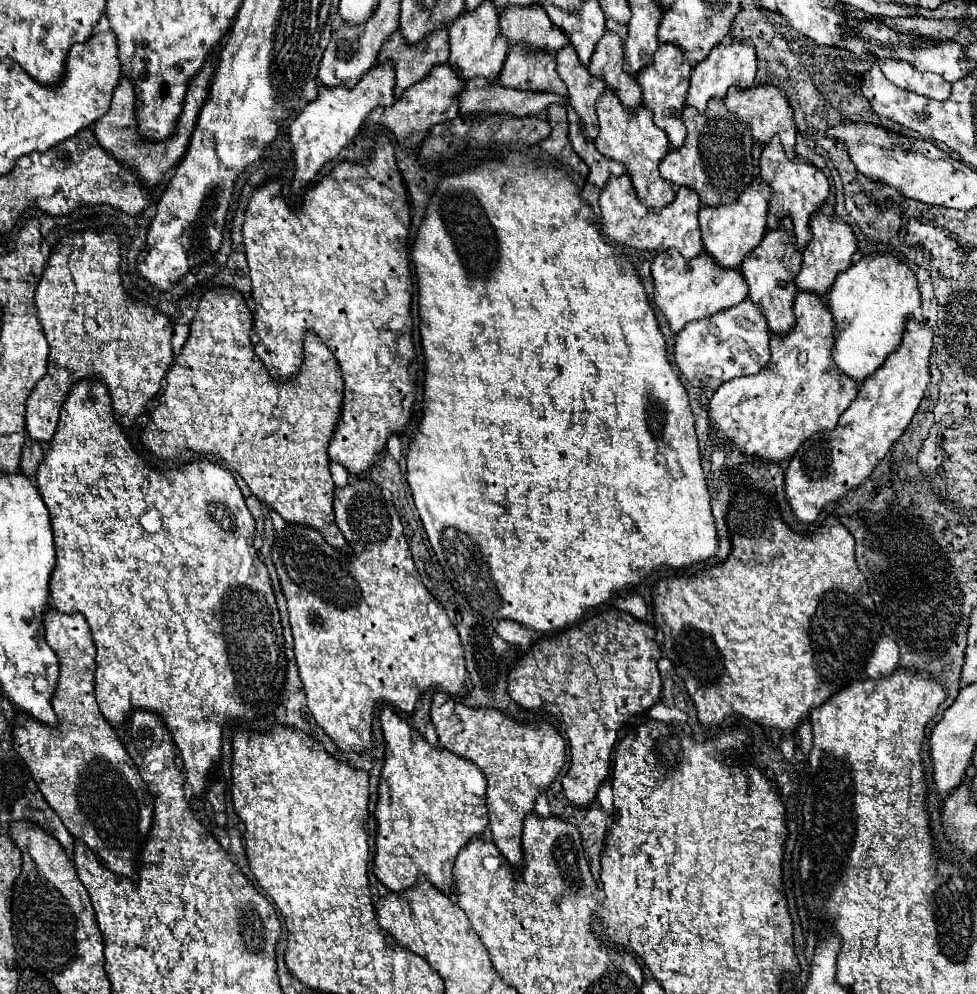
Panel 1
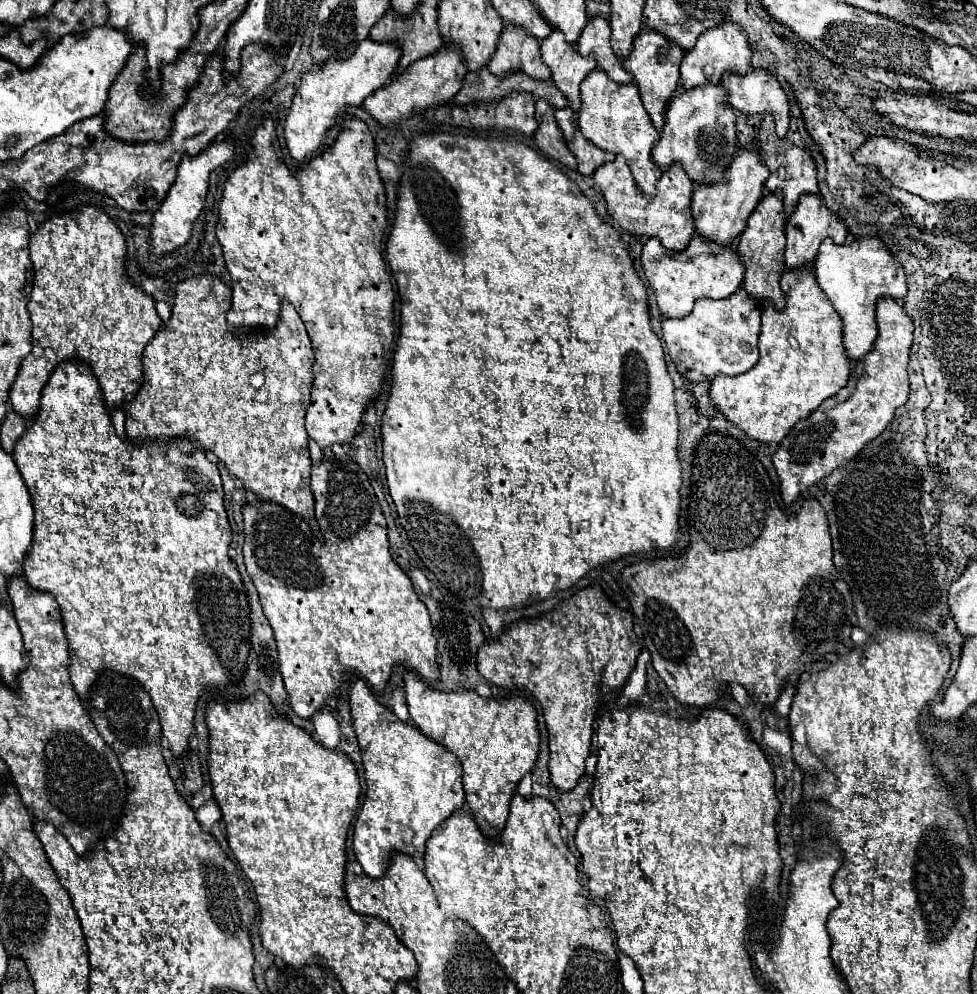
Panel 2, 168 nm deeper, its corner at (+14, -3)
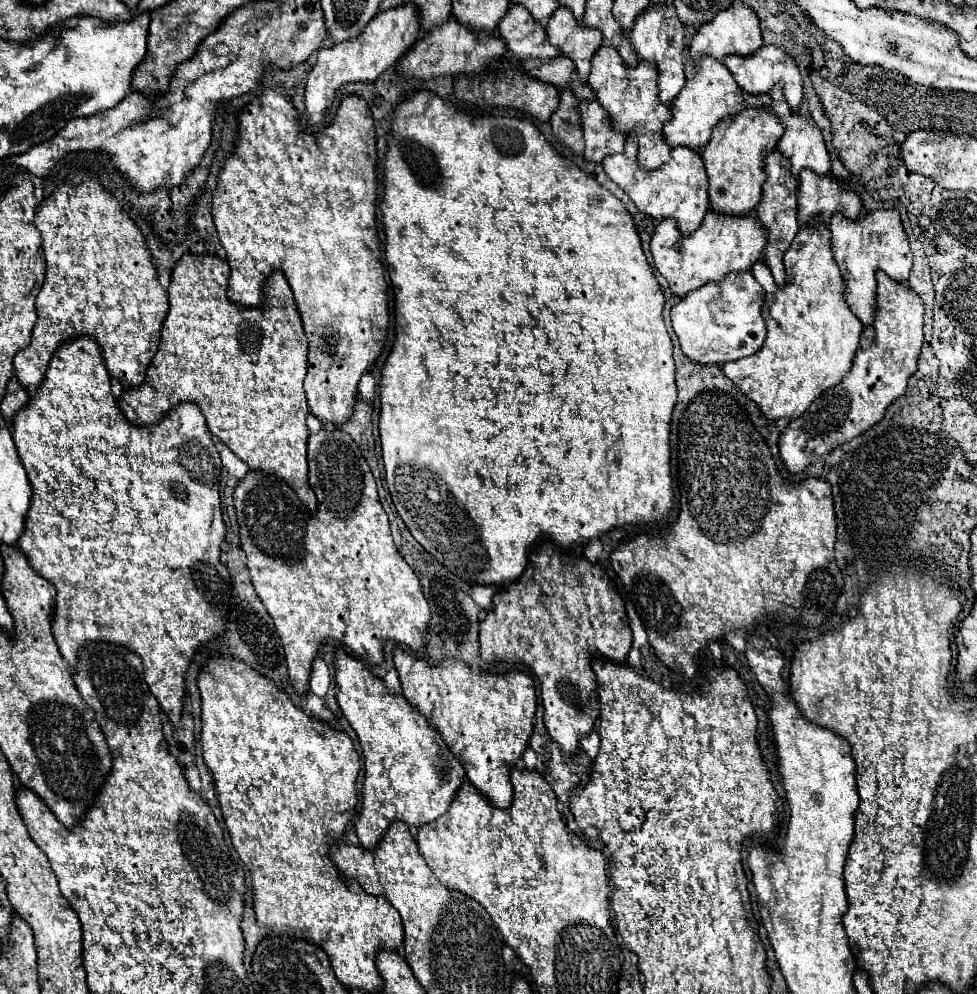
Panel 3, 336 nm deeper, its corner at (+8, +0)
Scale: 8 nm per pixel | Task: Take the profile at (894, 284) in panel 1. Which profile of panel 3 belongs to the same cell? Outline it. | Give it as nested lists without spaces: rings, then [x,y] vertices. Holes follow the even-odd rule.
[[[879,209],[867,213],[857,221],[839,219],[839,215],[835,215],[835,219],[829,221],[829,231],[833,259],[839,265],[845,281],[843,299],[847,301],[849,309],[857,315],[857,319],[863,323],[863,327],[869,327],[875,321],[875,273],[885,271],[893,281],[905,283],[913,267],[913,255],[909,251],[909,241],[901,225],[901,217],[895,209]]]

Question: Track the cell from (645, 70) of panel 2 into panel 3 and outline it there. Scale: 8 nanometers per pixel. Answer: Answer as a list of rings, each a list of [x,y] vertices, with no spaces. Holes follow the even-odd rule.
[[[663,3],[663,7],[647,7],[643,15],[635,19],[635,27],[631,31],[631,45],[639,59],[651,61],[657,65],[659,71],[659,99],[663,105],[671,107],[677,93],[683,89],[685,73],[683,73],[683,55],[685,55],[685,27],[679,23],[679,17],[675,15],[675,7],[671,3]]]

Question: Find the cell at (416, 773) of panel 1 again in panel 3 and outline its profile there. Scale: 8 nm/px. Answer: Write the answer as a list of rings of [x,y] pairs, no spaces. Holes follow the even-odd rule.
[[[337,651],[335,677],[339,685],[339,707],[355,729],[365,755],[363,803],[355,831],[361,847],[373,851],[391,823],[403,821],[407,827],[419,829],[447,813],[465,781],[465,769],[445,747],[437,729],[403,695],[391,695],[385,683],[373,677],[359,659]]]

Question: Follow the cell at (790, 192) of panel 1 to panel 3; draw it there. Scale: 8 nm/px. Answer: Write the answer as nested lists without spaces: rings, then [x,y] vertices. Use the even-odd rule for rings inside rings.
[[[775,87],[775,91],[771,93],[771,99],[773,99],[773,103],[771,103],[771,113],[785,125],[785,133],[783,133],[783,137],[779,139],[775,151],[779,151],[783,157],[787,157],[787,159],[791,161],[791,175],[793,175],[793,177],[799,177],[799,173],[801,173],[803,169],[811,169],[811,171],[815,171],[817,175],[827,175],[827,173],[831,171],[831,161],[829,161],[829,153],[827,153],[827,147],[825,147],[821,129],[817,129],[815,125],[811,125],[811,123],[809,123],[807,119],[803,119],[799,113],[791,113],[791,111],[789,111],[781,87]]]

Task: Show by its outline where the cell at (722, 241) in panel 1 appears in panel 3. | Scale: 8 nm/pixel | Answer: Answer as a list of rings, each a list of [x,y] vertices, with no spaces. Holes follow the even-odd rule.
[[[745,109],[735,117],[723,119],[715,131],[711,143],[703,149],[701,157],[709,181],[711,211],[717,215],[745,217],[753,213],[761,201],[761,189],[767,179],[765,157],[777,147],[783,135],[783,125],[769,113],[769,109]]]

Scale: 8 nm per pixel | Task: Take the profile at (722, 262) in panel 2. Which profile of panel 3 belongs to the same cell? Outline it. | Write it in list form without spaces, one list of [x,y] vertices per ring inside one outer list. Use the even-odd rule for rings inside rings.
[[[707,211],[701,227],[689,237],[679,233],[673,219],[663,219],[651,239],[655,267],[679,299],[709,281],[723,281],[727,273],[751,271],[751,267],[759,261],[759,251],[763,251],[763,231],[759,231],[753,215],[747,215],[747,219],[727,219],[727,223],[719,223],[719,219]]]

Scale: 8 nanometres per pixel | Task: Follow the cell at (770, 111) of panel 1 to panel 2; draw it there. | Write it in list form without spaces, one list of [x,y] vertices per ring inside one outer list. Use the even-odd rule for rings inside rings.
[[[753,68],[745,76],[723,74],[723,88],[729,92],[729,104],[741,114],[771,112],[777,134],[783,138],[789,126],[789,100],[773,74],[763,68]]]

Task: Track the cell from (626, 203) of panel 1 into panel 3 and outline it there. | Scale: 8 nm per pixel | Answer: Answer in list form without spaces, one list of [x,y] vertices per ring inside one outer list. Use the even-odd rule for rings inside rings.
[[[627,135],[625,151],[619,155],[605,157],[601,165],[609,175],[609,179],[615,181],[629,195],[629,199],[641,213],[653,219],[671,217],[677,221],[677,227],[683,235],[695,233],[707,213],[707,173],[703,171],[701,153],[691,151],[689,147],[675,147],[671,151],[671,161],[667,163],[667,167],[655,171],[639,169],[635,155],[637,155],[635,135]]]

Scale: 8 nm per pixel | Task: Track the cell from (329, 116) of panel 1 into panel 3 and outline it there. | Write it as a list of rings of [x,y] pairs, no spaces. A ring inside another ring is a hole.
[[[399,7],[399,11],[385,11],[375,15],[359,39],[319,49],[317,63],[305,83],[305,107],[309,125],[323,121],[323,115],[333,105],[339,87],[345,83],[373,83],[381,73],[397,63],[417,43],[417,39],[419,23],[415,23],[415,11],[411,11],[411,7]]]

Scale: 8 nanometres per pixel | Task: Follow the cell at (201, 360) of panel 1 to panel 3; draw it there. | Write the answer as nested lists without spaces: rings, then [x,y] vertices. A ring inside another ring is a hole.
[[[185,255],[171,273],[169,285],[169,313],[161,327],[159,351],[147,367],[145,383],[133,389],[125,389],[119,397],[119,407],[133,425],[159,423],[171,409],[181,403],[195,403],[207,419],[209,431],[227,445],[239,459],[243,459],[251,471],[271,473],[281,477],[297,497],[307,505],[311,513],[317,511],[317,499],[309,487],[307,469],[307,415],[309,405],[305,399],[303,381],[307,375],[309,341],[303,331],[301,315],[297,311],[293,291],[285,275],[273,273],[267,279],[265,309],[237,309],[227,297],[229,265],[213,255]]]

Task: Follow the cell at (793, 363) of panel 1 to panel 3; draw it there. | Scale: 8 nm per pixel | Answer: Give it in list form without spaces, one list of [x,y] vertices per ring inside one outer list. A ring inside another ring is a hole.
[[[827,225],[821,227],[819,231],[799,231],[797,237],[793,239],[793,245],[787,251],[785,259],[785,271],[787,271],[787,283],[783,289],[775,285],[771,279],[771,273],[763,263],[755,263],[751,269],[753,277],[761,283],[765,289],[765,301],[761,307],[761,315],[767,323],[767,337],[763,347],[747,357],[739,359],[735,363],[725,363],[723,371],[725,375],[745,393],[749,401],[753,401],[761,415],[765,419],[777,421],[777,419],[787,419],[795,421],[799,415],[803,415],[809,405],[829,387],[835,387],[843,381],[843,377],[851,371],[851,363],[855,359],[857,347],[859,347],[859,337],[863,333],[863,325],[859,319],[851,313],[847,303],[841,297],[843,291],[843,279],[839,275],[839,267],[833,263],[831,255],[831,233],[827,231]]]

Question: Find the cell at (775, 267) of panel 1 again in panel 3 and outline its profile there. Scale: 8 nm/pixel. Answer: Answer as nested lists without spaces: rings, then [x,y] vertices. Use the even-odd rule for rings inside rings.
[[[771,151],[765,159],[765,173],[767,181],[763,183],[763,199],[755,209],[757,221],[767,231],[767,245],[763,251],[763,263],[771,269],[771,275],[779,287],[785,285],[785,269],[783,269],[783,255],[791,247],[791,241],[795,239],[799,231],[799,223],[795,219],[795,207],[797,207],[797,179],[791,179],[791,163],[783,159],[777,151]]]

